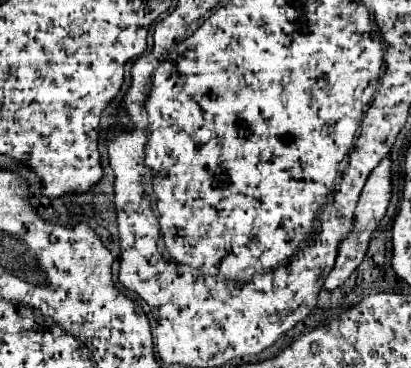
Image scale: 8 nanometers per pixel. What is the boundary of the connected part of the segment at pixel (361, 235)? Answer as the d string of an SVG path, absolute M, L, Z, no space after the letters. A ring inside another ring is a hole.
M386 156L386 160L382 160L382 164L378 164L378 168L374 168L374 172L370 174L370 178L368 178L368 182L366 182L366 186L364 186L364 190L360 194L360 200L358 200L356 210L354 210L354 226L352 226L352 232L338 244L336 264L334 264L332 272L324 278L324 288L326 290L334 290L334 288L342 286L348 280L348 276L358 268L358 264L362 262L362 258L366 254L368 242L372 238L372 232L376 230L378 222L386 214L390 196L392 196L392 186L390 186L390 158Z

